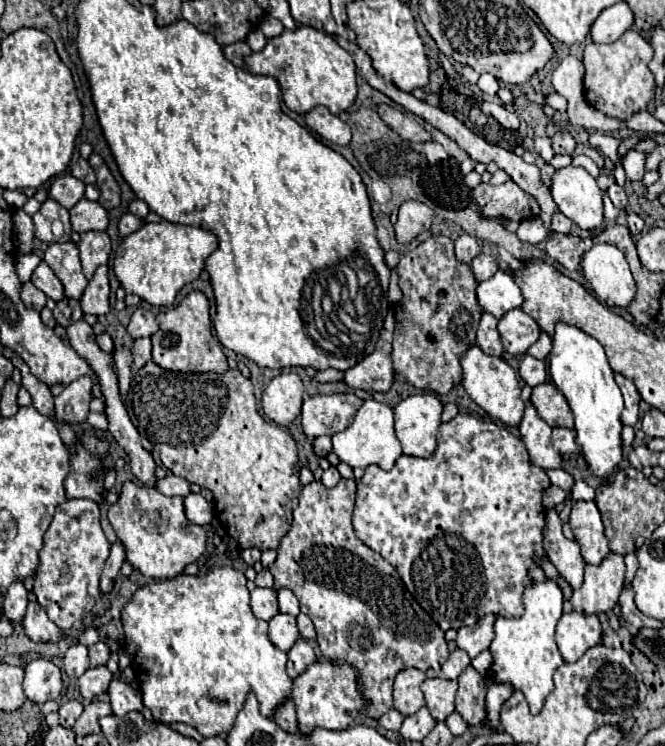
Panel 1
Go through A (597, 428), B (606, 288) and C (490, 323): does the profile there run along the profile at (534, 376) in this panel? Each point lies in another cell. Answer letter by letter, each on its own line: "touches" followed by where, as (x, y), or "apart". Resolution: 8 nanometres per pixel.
A: touches (547, 370)
B: apart
C: apart

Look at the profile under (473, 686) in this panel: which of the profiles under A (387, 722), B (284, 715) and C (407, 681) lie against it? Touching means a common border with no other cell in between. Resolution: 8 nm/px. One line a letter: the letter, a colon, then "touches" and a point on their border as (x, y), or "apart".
A: apart
B: apart
C: apart

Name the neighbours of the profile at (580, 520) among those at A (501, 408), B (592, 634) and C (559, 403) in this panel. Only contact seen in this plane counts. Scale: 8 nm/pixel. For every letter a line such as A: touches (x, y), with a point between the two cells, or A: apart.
A: apart
B: apart
C: apart

